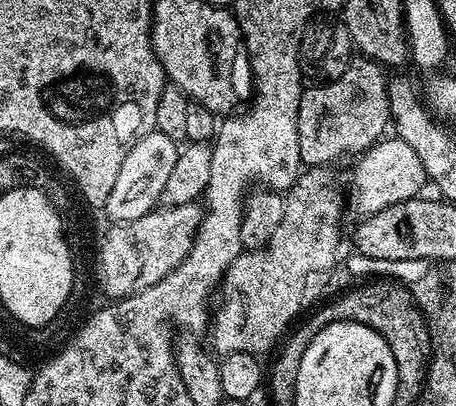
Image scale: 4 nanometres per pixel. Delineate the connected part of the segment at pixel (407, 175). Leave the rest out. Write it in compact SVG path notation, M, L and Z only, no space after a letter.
M383 137L378 142L373 143L367 151L361 152L357 156L358 164L354 167L354 172L350 175L350 199L348 195L348 207L358 214L358 217L375 215L380 213L380 209L388 209L388 205L396 205L400 201L419 198L418 186L427 182L424 165L420 165L420 157L416 157L416 152L409 145L404 145L404 141L397 137Z

